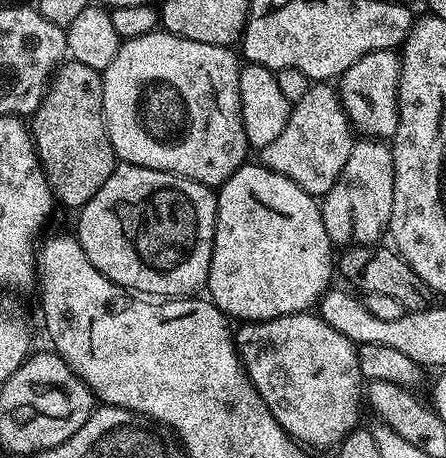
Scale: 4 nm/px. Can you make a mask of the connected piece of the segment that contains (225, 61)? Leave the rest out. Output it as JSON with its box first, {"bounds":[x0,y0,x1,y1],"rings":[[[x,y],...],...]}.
{"bounds":[101,32,249,188],"rings":[[[166,32],[137,36],[137,40],[120,41],[117,56],[113,56],[113,60],[101,72],[103,76],[103,119],[107,125],[107,135],[115,149],[116,159],[134,166],[144,166],[154,170],[164,170],[170,174],[179,174],[182,178],[188,178],[212,188],[222,186],[226,178],[233,176],[233,172],[237,172],[240,166],[248,161],[247,153],[249,153],[245,124],[241,120],[241,96],[239,95],[241,62],[237,54],[237,59],[235,59],[234,53],[236,54],[234,49],[225,46],[201,44],[197,40],[189,40],[179,34]]]}

